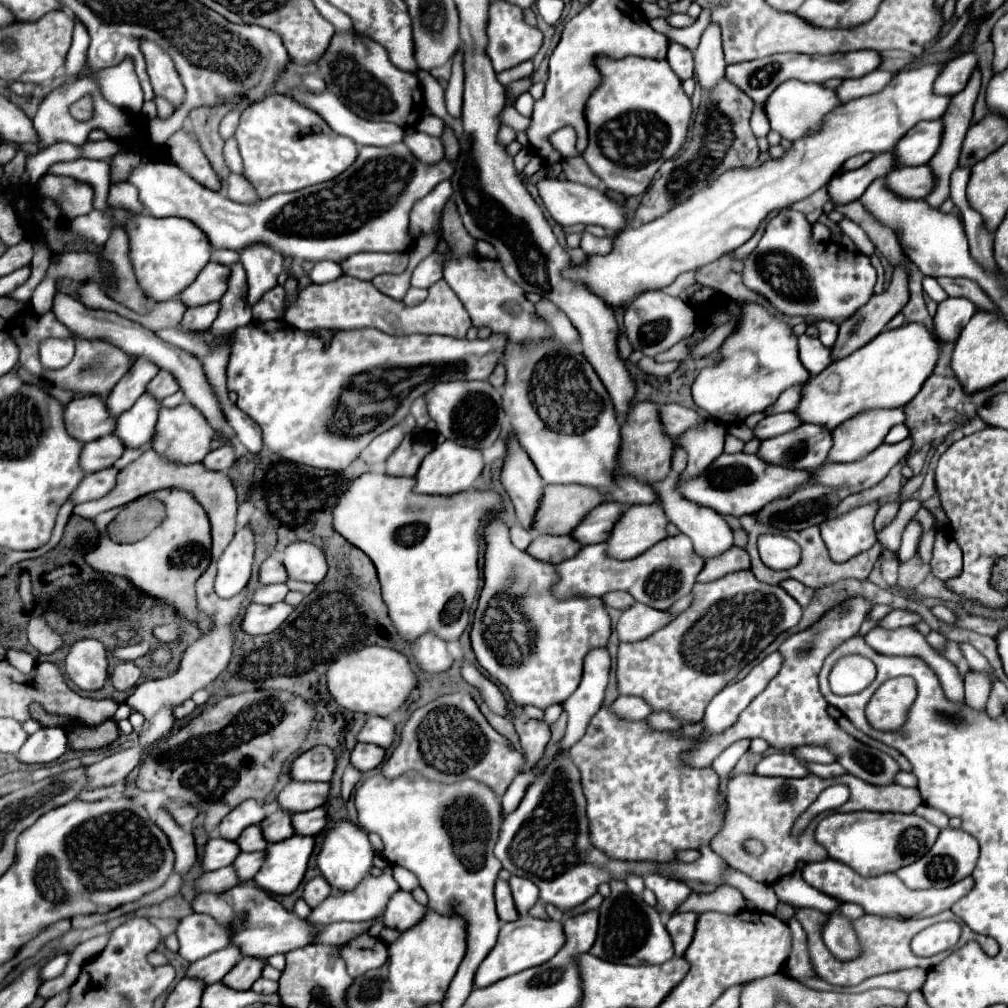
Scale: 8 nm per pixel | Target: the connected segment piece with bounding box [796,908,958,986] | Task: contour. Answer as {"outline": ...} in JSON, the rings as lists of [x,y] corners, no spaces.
{"outline":[[[798,908],[796,918],[800,920],[800,924],[802,924],[804,932],[806,932],[808,950],[810,950],[810,956],[812,956],[812,966],[814,966],[816,976],[826,980],[828,984],[836,984],[836,986],[856,986],[862,980],[866,980],[870,976],[876,976],[876,974],[886,974],[886,972],[896,972],[897,970],[916,966],[928,966],[928,964],[938,964],[944,956],[932,956],[932,958],[926,958],[926,964],[919,964],[919,959],[916,959],[916,955],[910,948],[910,942],[920,930],[924,930],[924,928],[936,924],[936,922],[958,920],[950,910],[940,912],[936,916],[930,916],[930,918],[922,918],[922,920],[916,920],[916,918],[898,920],[898,918],[886,918],[886,916],[882,918],[882,916],[876,916],[876,914],[866,914],[860,920],[856,920],[856,924],[852,924],[852,928],[856,928],[856,936],[860,940],[860,946],[864,948],[864,954],[860,954],[856,959],[848,960],[848,964],[840,964],[840,960],[836,960],[836,956],[832,956],[828,952],[824,940],[820,938],[820,932],[824,930],[824,924],[828,922],[828,914],[820,912],[820,910],[814,910],[814,908]]]}

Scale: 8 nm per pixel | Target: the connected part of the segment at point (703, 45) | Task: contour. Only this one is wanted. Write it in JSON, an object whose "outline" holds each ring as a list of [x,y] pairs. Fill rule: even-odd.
{"outline":[[[708,24],[704,30],[698,48],[694,50],[694,62],[696,62],[696,76],[702,84],[702,88],[712,88],[716,82],[724,76],[724,54],[722,54],[722,36],[720,36],[720,24]]]}

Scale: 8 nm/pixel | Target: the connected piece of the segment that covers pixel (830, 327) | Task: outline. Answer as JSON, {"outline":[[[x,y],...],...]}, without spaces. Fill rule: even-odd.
{"outline":[[[819,320],[810,323],[810,325],[814,325],[818,328],[818,332],[820,332],[818,338],[820,338],[820,342],[822,342],[824,346],[834,346],[836,334],[838,334],[838,324],[836,324],[836,322]]]}

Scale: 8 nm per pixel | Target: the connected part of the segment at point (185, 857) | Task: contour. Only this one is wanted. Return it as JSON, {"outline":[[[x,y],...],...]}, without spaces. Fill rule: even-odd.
{"outline":[[[162,812],[158,816],[156,822],[162,832],[168,836],[172,850],[176,854],[176,862],[174,862],[174,870],[178,874],[184,874],[192,868],[192,864],[196,862],[196,846],[194,846],[194,836],[188,830],[182,830],[178,824],[172,822],[172,818],[168,816],[168,812]]]}

